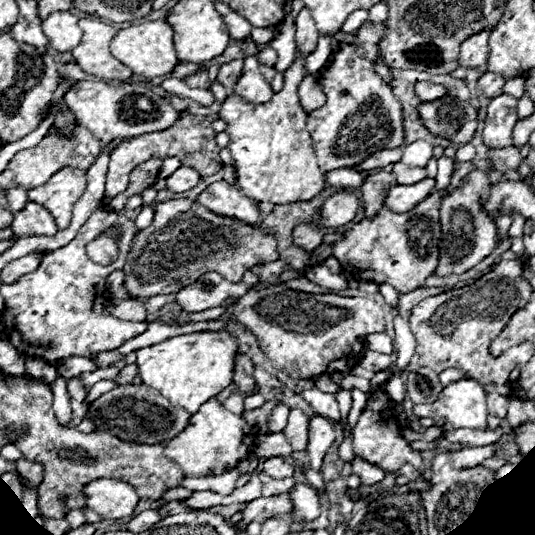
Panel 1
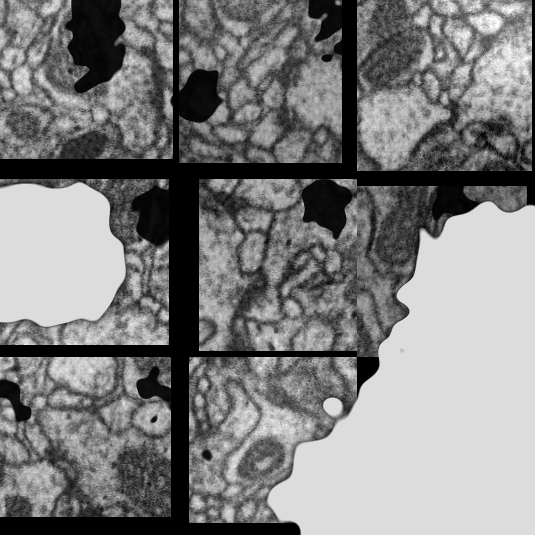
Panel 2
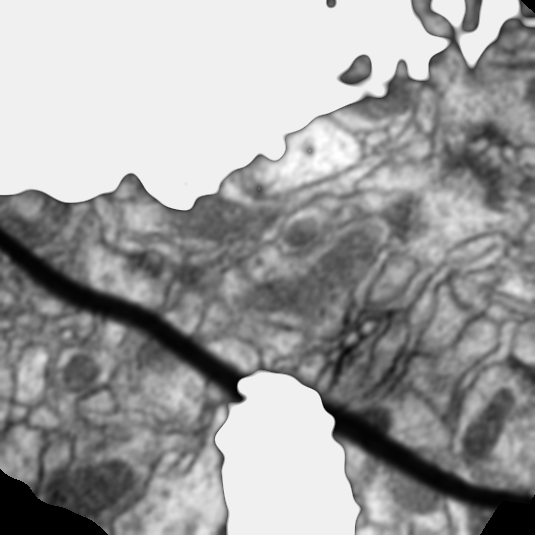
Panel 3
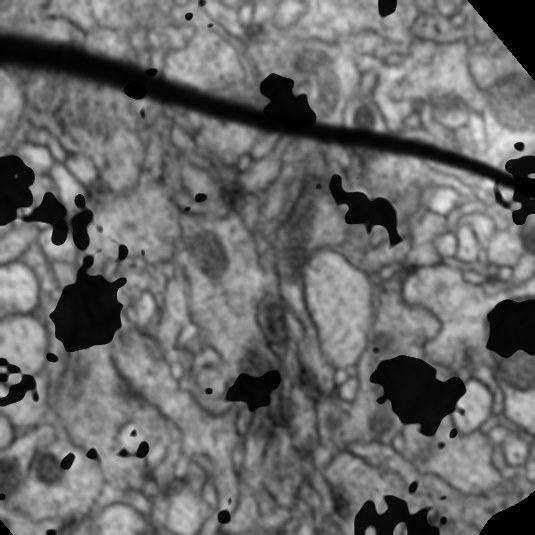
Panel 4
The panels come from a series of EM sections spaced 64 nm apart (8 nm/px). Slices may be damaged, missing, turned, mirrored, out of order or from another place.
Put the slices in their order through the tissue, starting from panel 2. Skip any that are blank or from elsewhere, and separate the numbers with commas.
2, 1, 3, 4

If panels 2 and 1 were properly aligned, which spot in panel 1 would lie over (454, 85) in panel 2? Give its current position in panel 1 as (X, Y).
(113, 357)

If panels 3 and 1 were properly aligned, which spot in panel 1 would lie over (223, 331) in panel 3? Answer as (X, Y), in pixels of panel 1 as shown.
(277, 205)

